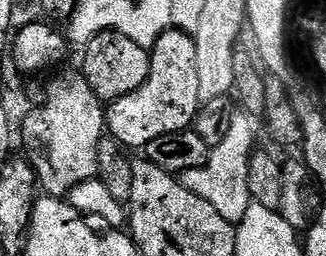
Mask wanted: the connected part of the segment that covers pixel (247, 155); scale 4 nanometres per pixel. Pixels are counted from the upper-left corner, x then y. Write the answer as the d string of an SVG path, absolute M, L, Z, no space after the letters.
M235 114L232 118L232 130L228 130L228 138L211 149L210 156L204 167L181 173L180 179L186 189L214 206L229 222L238 225L252 203L250 187L248 186L248 166L255 151L254 128L251 117L245 114Z

